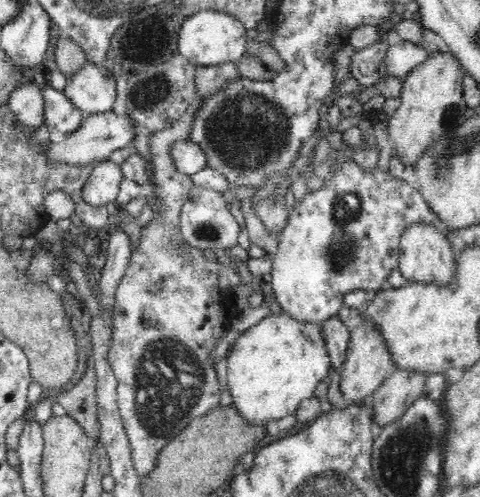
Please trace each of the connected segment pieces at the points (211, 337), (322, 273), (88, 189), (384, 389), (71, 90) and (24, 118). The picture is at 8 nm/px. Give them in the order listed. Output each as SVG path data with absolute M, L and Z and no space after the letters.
M224 63L222 66L197 67L195 81L197 93L195 101L186 109L186 116L162 132L150 136L149 151L155 166L155 186L159 205L153 212L153 220L141 227L141 239L136 250L131 254L122 282L116 290L114 302L114 330L108 361L118 379L117 399L119 413L124 421L124 428L130 441L130 450L135 468L142 481L153 474L158 452L196 417L208 414L220 402L220 386L210 352L222 342L230 328L230 321L241 310L234 306L234 288L242 285L240 275L233 265L224 266L217 260L207 260L203 249L197 249L186 243L180 230L180 212L194 186L192 177L180 173L172 159L172 148L178 140L188 140L195 124L195 115L202 106L202 100L218 94L226 88L230 80L242 78L236 63Z
M354 159L334 163L330 178L319 190L307 192L290 213L288 224L278 237L277 251L272 256L271 285L281 309L300 322L321 324L338 314L345 294L352 290L380 290L392 269L398 267L401 236L410 225L432 223L440 231L448 231L424 197L408 182L397 180L390 171L384 172L376 166L366 173Z
M104 159L94 166L90 172L90 176L82 188L82 197L86 199L86 203L92 206L106 206L108 202L115 203L122 180L124 180L122 167L110 159Z
M397 368L372 393L372 409L374 409L375 428L379 429L397 421L412 406L412 403L422 397L428 375L414 373L408 369Z
M87 64L67 80L62 93L85 114L112 110L116 100L116 78L107 75L106 67Z
M28 80L14 92L10 92L6 106L10 109L10 114L16 119L16 122L36 128L45 124L42 90L40 84Z

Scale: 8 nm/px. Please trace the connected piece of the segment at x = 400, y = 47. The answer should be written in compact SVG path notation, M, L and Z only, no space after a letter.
M404 40L392 46L386 54L386 70L396 78L404 78L413 68L426 62L429 52Z

